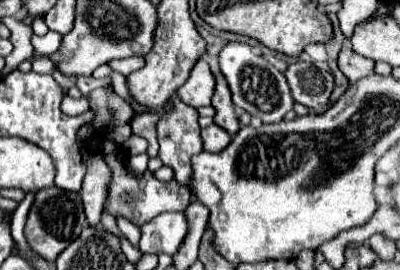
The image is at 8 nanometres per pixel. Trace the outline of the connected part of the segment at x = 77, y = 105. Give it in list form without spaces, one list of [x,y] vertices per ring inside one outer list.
[[[65,96],[63,102],[61,102],[61,110],[69,116],[77,116],[77,114],[83,114],[85,110],[89,110],[89,102],[87,102],[87,96],[81,96],[81,98],[71,98],[71,96]]]

